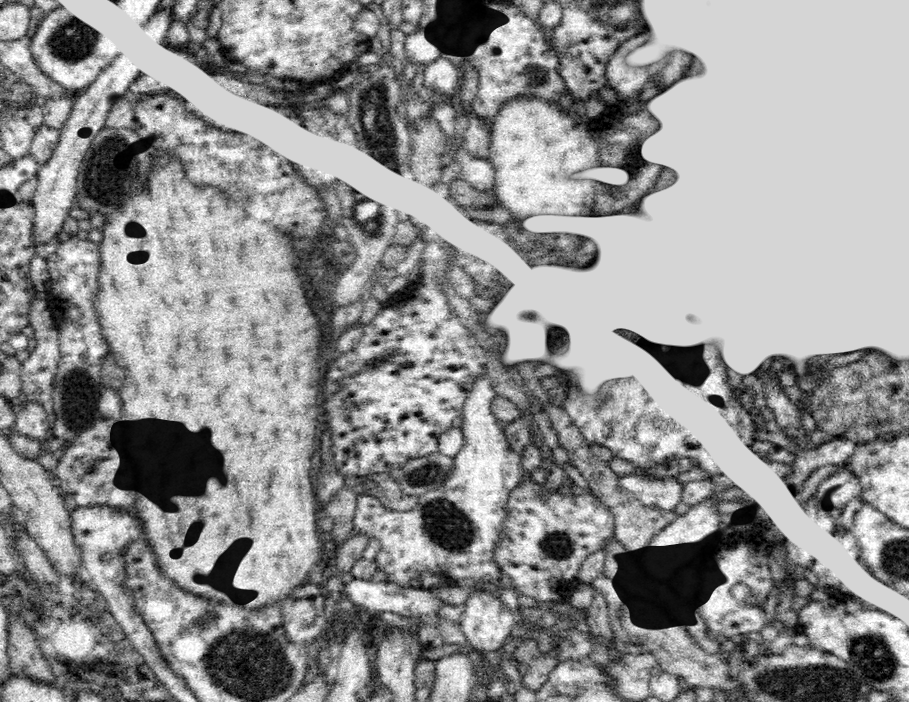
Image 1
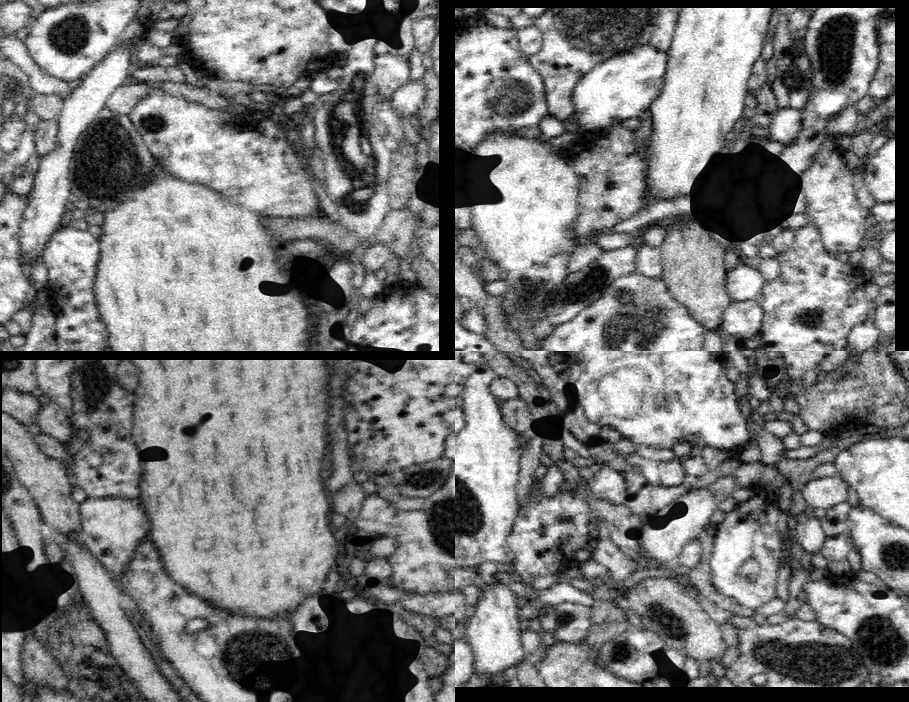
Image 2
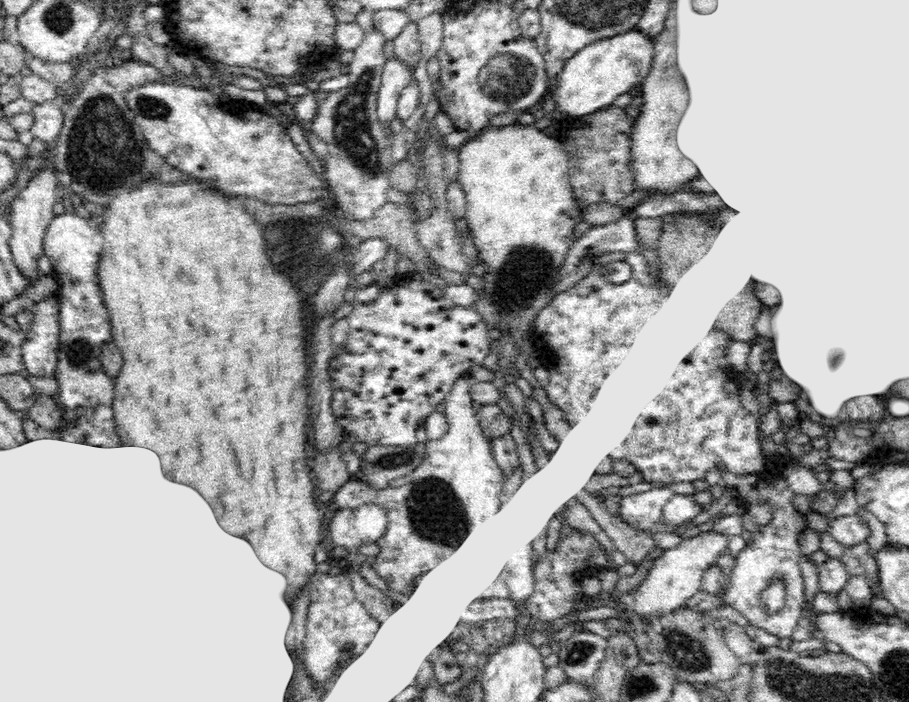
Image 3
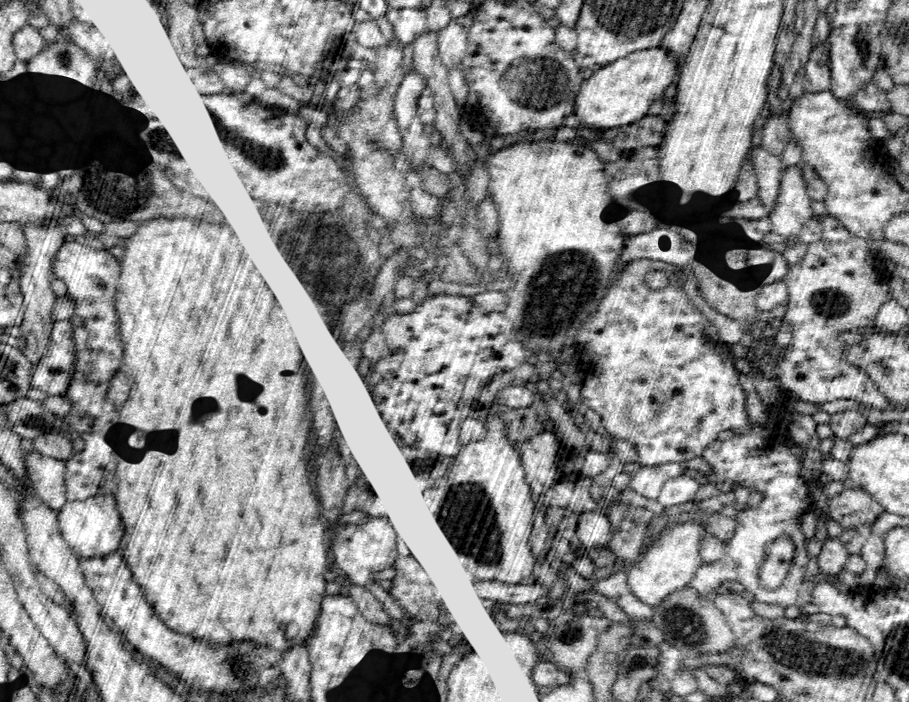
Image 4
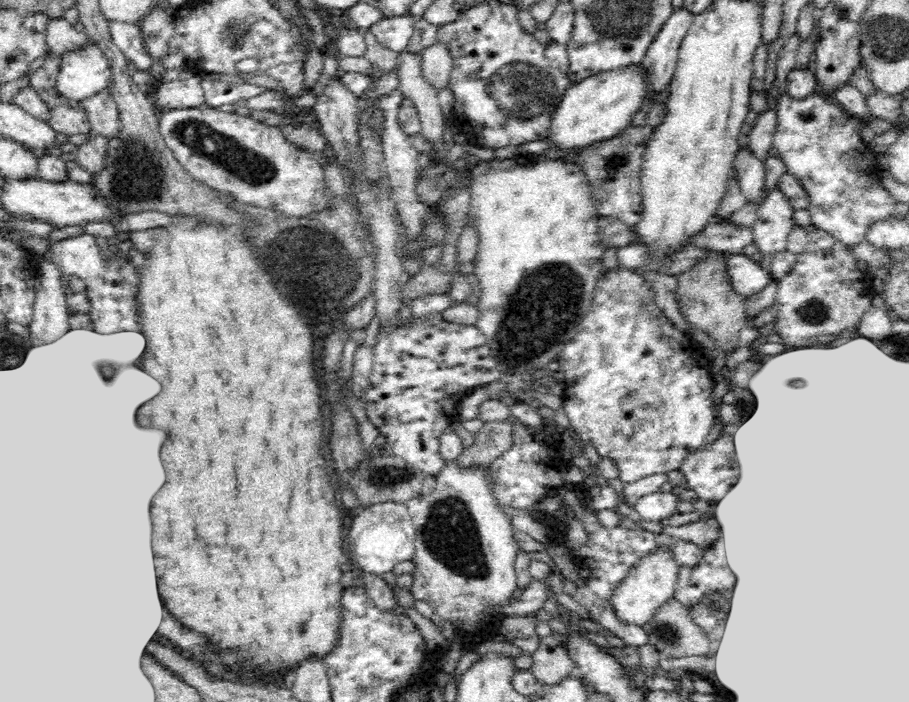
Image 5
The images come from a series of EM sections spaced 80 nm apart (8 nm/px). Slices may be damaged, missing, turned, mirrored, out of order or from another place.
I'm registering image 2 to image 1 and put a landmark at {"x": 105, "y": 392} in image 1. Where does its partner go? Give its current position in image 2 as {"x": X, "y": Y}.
{"x": 119, "y": 384}

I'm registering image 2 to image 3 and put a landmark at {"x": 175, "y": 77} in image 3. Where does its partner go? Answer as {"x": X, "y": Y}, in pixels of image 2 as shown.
{"x": 180, "y": 94}

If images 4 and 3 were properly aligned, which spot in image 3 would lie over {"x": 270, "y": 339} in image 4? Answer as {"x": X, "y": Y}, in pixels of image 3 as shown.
{"x": 264, "y": 318}

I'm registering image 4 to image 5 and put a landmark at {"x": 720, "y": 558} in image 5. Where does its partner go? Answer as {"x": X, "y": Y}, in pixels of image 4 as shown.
{"x": 739, "y": 547}

